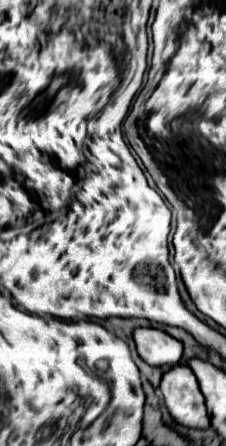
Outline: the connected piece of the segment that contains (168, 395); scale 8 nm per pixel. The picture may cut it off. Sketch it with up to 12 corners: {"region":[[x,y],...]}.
{"region":[[188,366],[162,376],[170,416],[210,428],[198,380]]}

